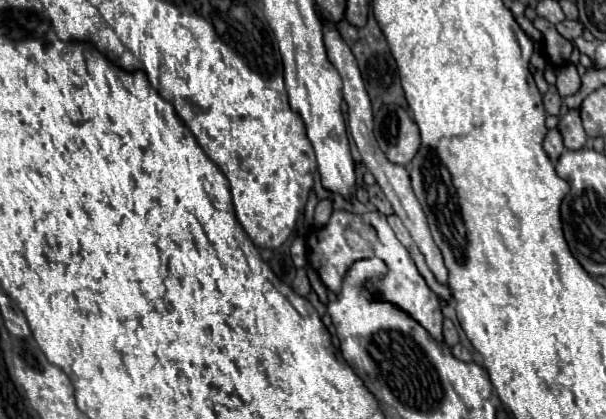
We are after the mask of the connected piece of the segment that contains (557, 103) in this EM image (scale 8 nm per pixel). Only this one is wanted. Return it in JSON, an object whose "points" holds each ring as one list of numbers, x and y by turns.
{"points":[[549,86,549,90,543,96,543,102,545,102,547,114,559,114,559,110,561,110,561,96,559,96,555,86]]}

